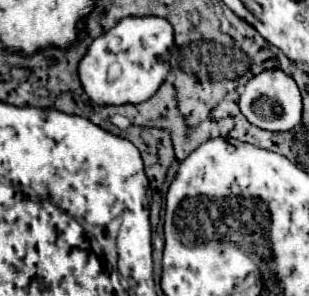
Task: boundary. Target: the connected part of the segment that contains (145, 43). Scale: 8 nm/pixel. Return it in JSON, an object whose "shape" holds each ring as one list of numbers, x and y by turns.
{"shape":[[125,17,113,29,109,29,105,35,97,37,91,43,87,55,79,63,79,77,81,77,81,83,87,91,87,95,97,105,143,103,143,101,151,99,171,73,169,53,171,53,173,43,175,43,175,37,173,37,171,23,167,19,161,19,161,17]]}

